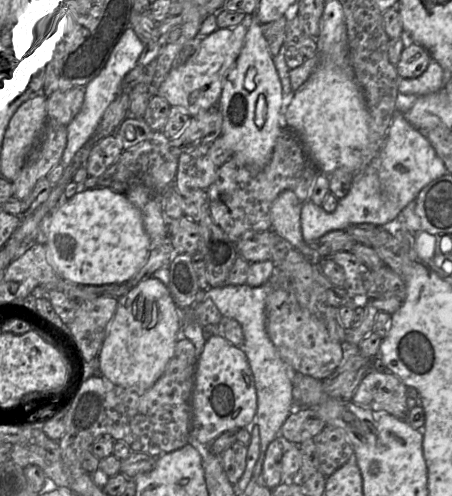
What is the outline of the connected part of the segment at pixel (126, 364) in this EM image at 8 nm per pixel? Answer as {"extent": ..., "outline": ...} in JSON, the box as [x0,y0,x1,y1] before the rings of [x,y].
{"extent":[97,277,182,392],"outline":[[[150,277],[118,299],[98,357],[97,372],[115,385],[144,392],[161,377],[181,336],[182,315],[167,286]]]}

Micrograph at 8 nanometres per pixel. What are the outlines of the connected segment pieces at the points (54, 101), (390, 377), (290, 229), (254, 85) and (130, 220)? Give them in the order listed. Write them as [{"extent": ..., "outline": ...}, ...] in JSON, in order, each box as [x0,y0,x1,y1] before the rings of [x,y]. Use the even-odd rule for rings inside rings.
[{"extent":[46,87,85,126],"outline":[[[75,87],[46,97],[49,120],[67,126],[79,113],[85,98],[85,87]]]},{"extent":[352,370,409,420],"outline":[[[370,370],[359,384],[352,401],[406,420],[409,413],[407,399],[406,385],[394,373]]]},{"extent":[270,190,307,246],"outline":[[[284,190],[270,208],[271,229],[292,246],[307,244],[301,231],[302,206],[303,203],[292,190]]]},{"extent":[217,22,287,170],"outline":[[[252,22],[247,28],[240,53],[234,64],[226,73],[221,96],[217,103],[217,108],[220,111],[223,120],[221,136],[224,137],[227,145],[232,149],[233,157],[253,170],[261,170],[271,160],[276,140],[283,127],[285,127],[284,109],[287,99],[283,94],[281,81],[268,44],[261,31],[261,25],[262,23],[260,22]],[[259,95],[265,96],[267,104],[266,119],[261,127],[257,126],[255,123],[255,108]]]},{"extent":[46,187,151,286],"outline":[[[95,187],[77,192],[51,213],[46,239],[47,260],[64,280],[77,285],[102,286],[124,284],[131,281],[145,265],[151,251],[141,211],[126,197],[109,187]]]}]

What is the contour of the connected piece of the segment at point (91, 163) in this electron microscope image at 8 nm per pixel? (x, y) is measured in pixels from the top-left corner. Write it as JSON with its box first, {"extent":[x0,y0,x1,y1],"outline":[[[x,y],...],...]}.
{"extent":[87,135,124,178],"outline":[[[108,135],[93,145],[87,159],[88,176],[99,178],[113,165],[124,151],[121,140],[115,135]]]}

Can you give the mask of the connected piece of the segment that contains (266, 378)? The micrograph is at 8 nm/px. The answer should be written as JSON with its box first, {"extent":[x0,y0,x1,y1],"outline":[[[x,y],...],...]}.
{"extent":[207,278,294,479],"outline":[[[271,278],[263,285],[252,287],[248,284],[210,287],[207,289],[207,297],[211,298],[224,318],[232,318],[240,323],[244,343],[242,350],[249,361],[257,391],[256,419],[260,431],[260,454],[254,468],[253,479],[259,479],[262,473],[263,463],[269,444],[281,435],[281,428],[288,416],[294,410],[292,369],[281,358],[276,347],[270,340],[266,330],[266,301],[270,293],[275,289],[275,283]]]}

